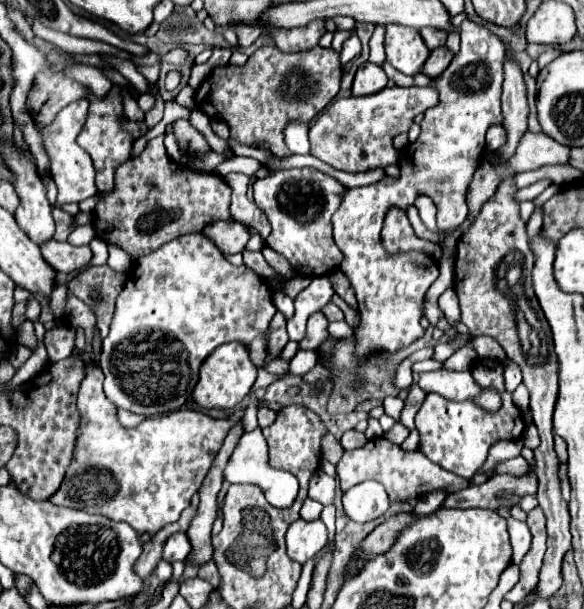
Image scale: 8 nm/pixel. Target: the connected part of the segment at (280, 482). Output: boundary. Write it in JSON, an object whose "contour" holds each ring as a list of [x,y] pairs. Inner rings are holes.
{"contour":[[[256,427],[254,431],[248,431],[240,437],[240,441],[238,441],[230,461],[228,461],[224,477],[230,483],[254,483],[254,485],[258,485],[264,491],[268,503],[272,503],[272,507],[279,509],[290,507],[296,499],[296,493],[298,493],[298,479],[292,473],[268,467],[268,447],[266,447],[266,439],[264,439],[260,427]]]}

